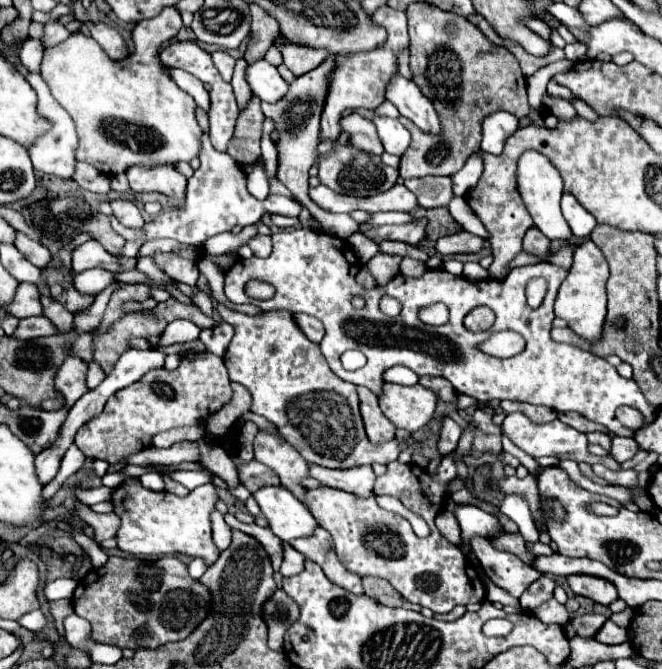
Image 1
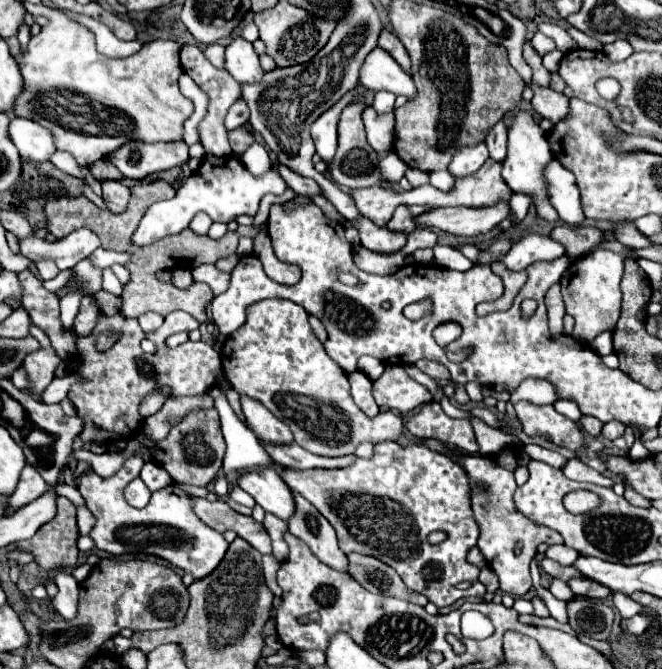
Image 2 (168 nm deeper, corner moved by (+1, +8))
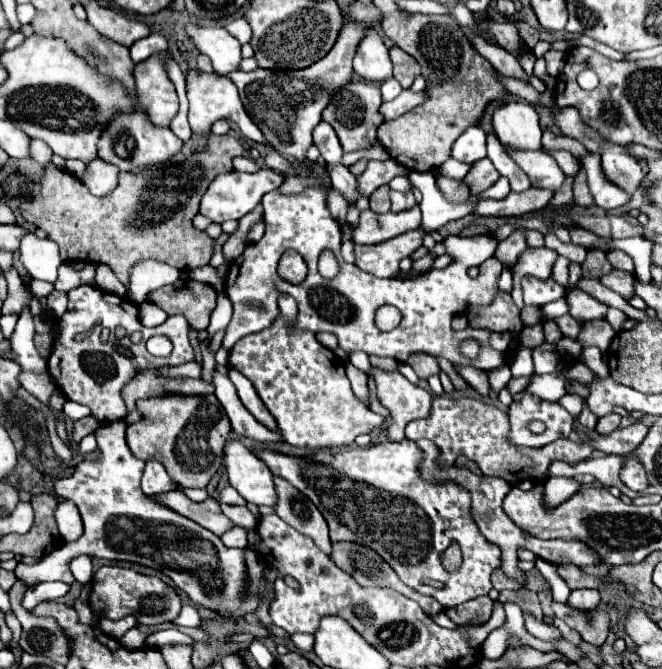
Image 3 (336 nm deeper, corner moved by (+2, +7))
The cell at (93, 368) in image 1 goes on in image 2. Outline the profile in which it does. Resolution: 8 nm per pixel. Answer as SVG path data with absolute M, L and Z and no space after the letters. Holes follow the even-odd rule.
M73 372L73 374L67 374L65 378L53 378L53 382L47 386L47 390L43 392L41 400L47 402L47 404L59 404L63 398L67 398L69 394L69 388L73 384L81 384L81 374Z

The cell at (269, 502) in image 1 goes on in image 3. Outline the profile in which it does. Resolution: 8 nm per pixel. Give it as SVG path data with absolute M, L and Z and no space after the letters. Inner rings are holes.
M232 439L224 445L224 467L230 479L230 485L254 505L274 505L276 489L274 477L264 461L246 449L240 441Z

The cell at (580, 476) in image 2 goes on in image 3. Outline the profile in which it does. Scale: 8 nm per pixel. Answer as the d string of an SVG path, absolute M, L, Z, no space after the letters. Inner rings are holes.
M550 477L544 483L544 507L554 509L558 503L568 501L578 491L578 481L570 477Z

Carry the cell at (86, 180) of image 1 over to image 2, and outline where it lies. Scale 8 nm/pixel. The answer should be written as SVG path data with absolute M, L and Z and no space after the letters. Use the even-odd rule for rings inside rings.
M57 152L57 154L53 154L51 162L53 162L59 170L63 170L63 172L67 172L67 174L71 174L71 176L77 176L77 178L83 178L83 170L81 170L81 166L77 164L77 160L75 160L71 154Z

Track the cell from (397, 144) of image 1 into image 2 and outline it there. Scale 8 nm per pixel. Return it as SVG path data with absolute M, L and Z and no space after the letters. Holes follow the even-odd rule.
M377 92L375 98L373 98L373 108L379 112L379 114L389 114L393 112L393 102L395 102L395 94L391 92Z

